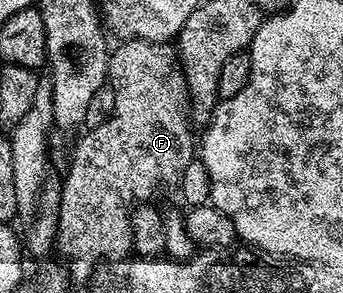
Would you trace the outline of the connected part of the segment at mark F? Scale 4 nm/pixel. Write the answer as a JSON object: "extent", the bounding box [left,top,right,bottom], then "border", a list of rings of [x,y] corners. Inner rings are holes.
{"extent":[54,38,194,260],"border":[[[140,38],[125,39],[121,41],[109,55],[108,86],[112,88],[112,116],[96,126],[92,127],[84,137],[76,144],[72,152],[72,165],[68,168],[68,177],[64,180],[64,190],[60,194],[60,218],[55,223],[54,248],[61,257],[80,258],[85,256],[88,260],[96,260],[99,256],[110,256],[106,258],[123,258],[126,254],[127,232],[128,232],[128,205],[130,204],[130,188],[140,188],[142,178],[144,180],[160,180],[165,183],[175,181],[184,175],[186,166],[194,158],[194,140],[192,144],[193,121],[190,119],[190,103],[187,82],[184,78],[184,71],[180,65],[180,58],[177,56],[177,49],[171,43],[156,43],[154,41],[142,40]]]}

